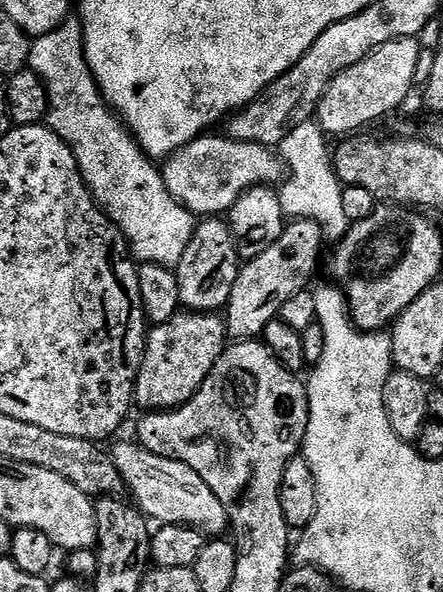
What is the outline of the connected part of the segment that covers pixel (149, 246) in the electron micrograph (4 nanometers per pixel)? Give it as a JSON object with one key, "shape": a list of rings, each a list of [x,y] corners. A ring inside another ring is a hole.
{"shape":[[[68,19],[53,31],[34,38],[27,64],[47,88],[45,118],[47,128],[54,131],[65,142],[69,151],[73,151],[83,182],[87,184],[91,196],[94,197],[99,208],[106,213],[112,225],[117,226],[123,233],[132,258],[139,263],[178,267],[181,263],[181,255],[185,255],[185,247],[189,247],[195,234],[197,218],[177,199],[173,199],[173,195],[169,195],[160,166],[140,149],[130,129],[119,120],[111,106],[107,104],[107,100],[103,98],[103,94],[100,93],[99,84],[91,74],[85,55],[83,22],[78,19]]]}

